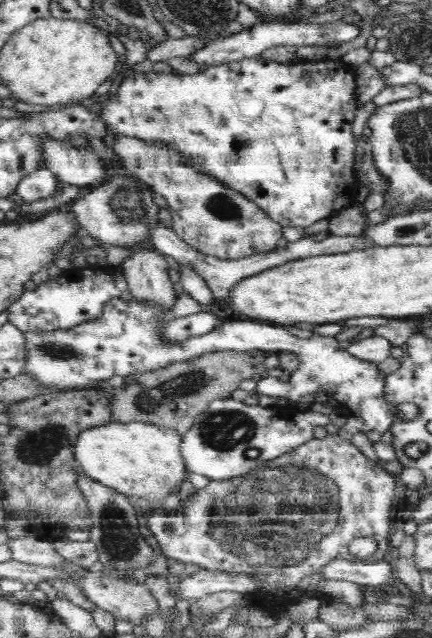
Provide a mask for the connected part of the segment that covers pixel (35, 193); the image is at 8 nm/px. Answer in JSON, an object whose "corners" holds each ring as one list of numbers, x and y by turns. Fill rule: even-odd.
{"corners":[[40,166,37,170,21,176,21,180,17,182,16,194,25,203,33,203,42,198,51,197,58,181,53,171]]}

